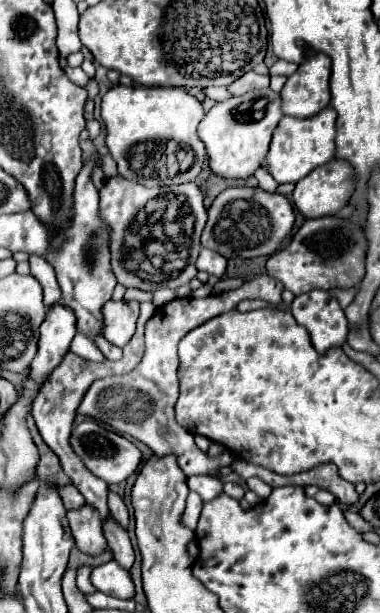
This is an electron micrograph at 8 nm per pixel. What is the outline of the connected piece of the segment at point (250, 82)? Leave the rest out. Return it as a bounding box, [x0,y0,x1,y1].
[229,72,269,96]

